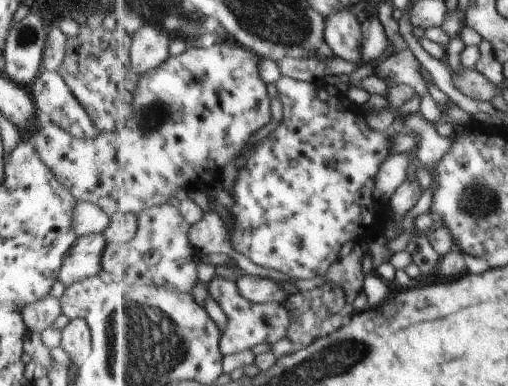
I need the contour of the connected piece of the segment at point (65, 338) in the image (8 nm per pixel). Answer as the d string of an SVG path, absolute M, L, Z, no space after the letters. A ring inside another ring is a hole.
M74 318L61 329L59 346L76 367L84 361L84 353L91 349L91 331L84 318Z

